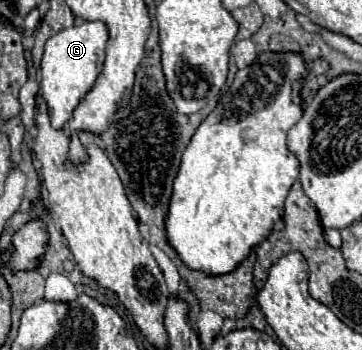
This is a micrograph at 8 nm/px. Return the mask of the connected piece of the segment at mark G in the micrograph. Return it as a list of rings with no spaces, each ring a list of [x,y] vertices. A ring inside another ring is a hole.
[[[82,21],[48,39],[44,57],[42,57],[40,93],[44,95],[44,99],[48,103],[52,127],[56,127],[56,129],[64,127],[68,123],[68,119],[72,117],[76,105],[94,87],[96,79],[102,73],[106,43],[108,43],[108,29],[102,21]]]

